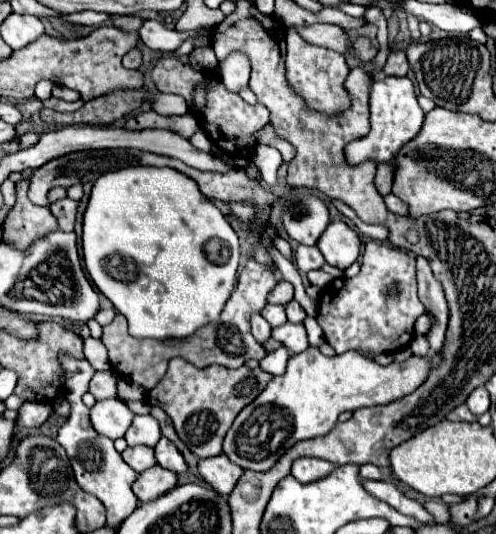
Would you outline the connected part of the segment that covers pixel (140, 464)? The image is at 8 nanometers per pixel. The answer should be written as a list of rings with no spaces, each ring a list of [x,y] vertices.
[[[137,445],[137,447],[127,447],[121,457],[125,459],[125,463],[129,467],[133,467],[135,471],[143,473],[145,469],[157,465],[157,459],[155,459],[155,451],[151,447],[145,447],[145,445]]]

